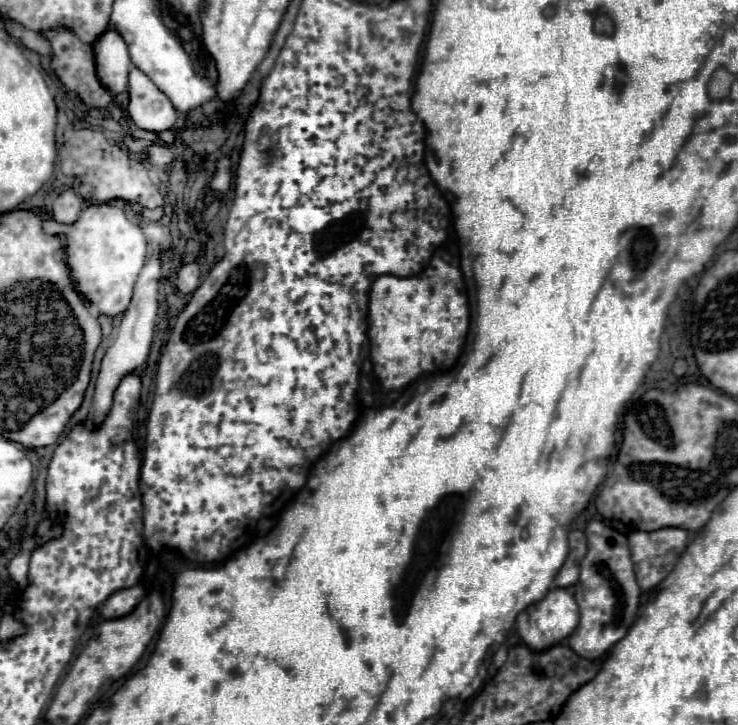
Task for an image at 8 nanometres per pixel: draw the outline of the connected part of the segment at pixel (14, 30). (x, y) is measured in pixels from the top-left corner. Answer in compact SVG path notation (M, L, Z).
M5 22L5 28L7 28L9 34L13 34L15 38L19 38L33 52L41 54L43 58L53 58L53 50L51 50L49 42L41 34L37 34L33 30L27 30L27 28L23 28L19 24L13 24L13 22Z

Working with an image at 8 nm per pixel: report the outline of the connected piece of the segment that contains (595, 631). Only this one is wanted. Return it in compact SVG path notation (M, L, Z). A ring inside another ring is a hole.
M591 520L585 528L585 534L587 554L579 564L581 576L575 586L575 600L581 610L581 622L577 630L569 636L567 644L575 652L579 652L579 656L595 660L605 654L615 642L619 642L635 622L641 600L641 588L635 580L629 542L625 534L599 520Z

